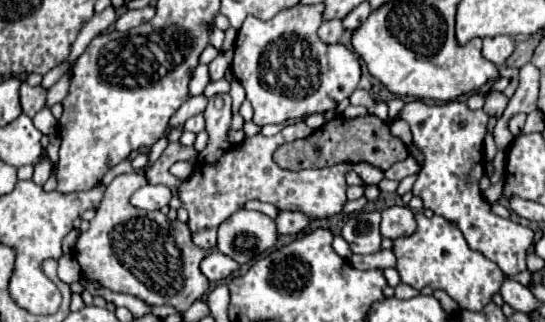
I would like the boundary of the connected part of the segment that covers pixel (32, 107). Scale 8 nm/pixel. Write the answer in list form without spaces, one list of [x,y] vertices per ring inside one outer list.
[[[22,83],[22,93],[20,93],[20,103],[22,111],[28,117],[34,117],[38,111],[46,107],[46,89],[44,87],[30,87],[28,83]]]

